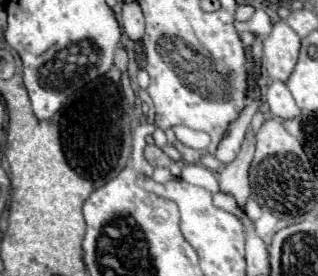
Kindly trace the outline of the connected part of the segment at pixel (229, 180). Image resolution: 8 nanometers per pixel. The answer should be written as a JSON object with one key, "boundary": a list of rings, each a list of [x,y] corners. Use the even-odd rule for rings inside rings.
{"boundary":[[[258,112],[246,132],[246,140],[242,144],[240,154],[236,156],[236,160],[228,166],[222,168],[220,172],[220,192],[224,194],[232,194],[238,202],[238,206],[244,210],[244,204],[250,200],[250,182],[248,182],[248,168],[254,156],[254,146],[256,146],[256,132],[262,126],[264,116]]]}

